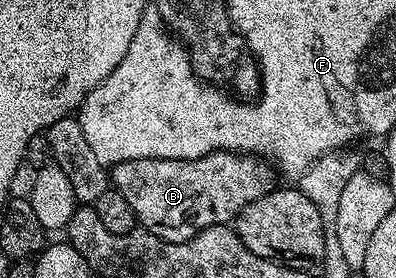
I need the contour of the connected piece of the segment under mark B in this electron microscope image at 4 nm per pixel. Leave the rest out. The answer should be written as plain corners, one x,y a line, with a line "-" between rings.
221,151
189,161
125,157
113,165
116,166
110,169
111,184
130,203
137,226
170,243
189,241
210,227
235,222
247,205
271,193
278,185
273,166
246,153

